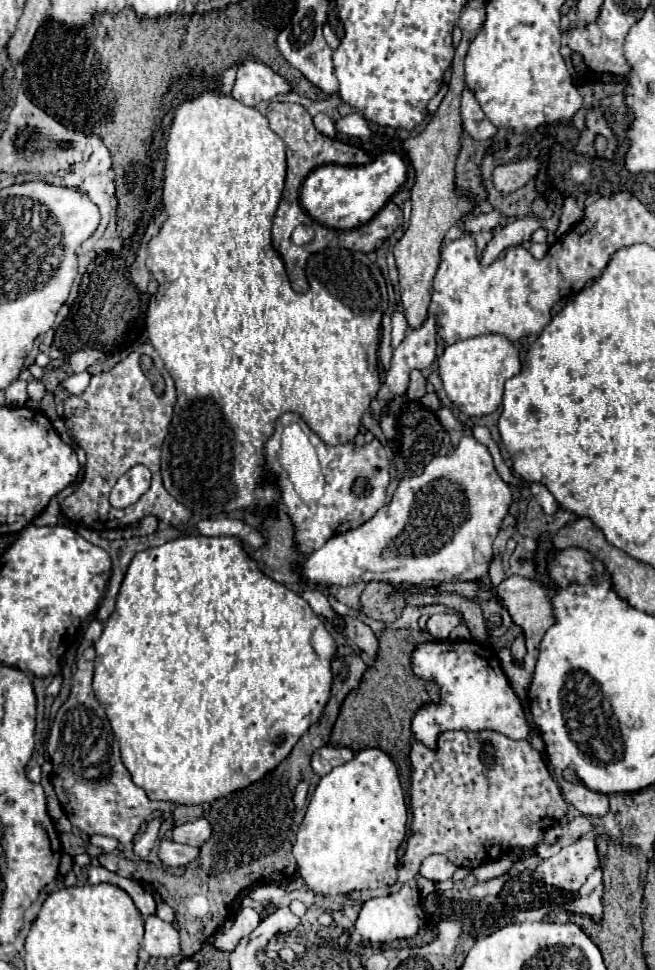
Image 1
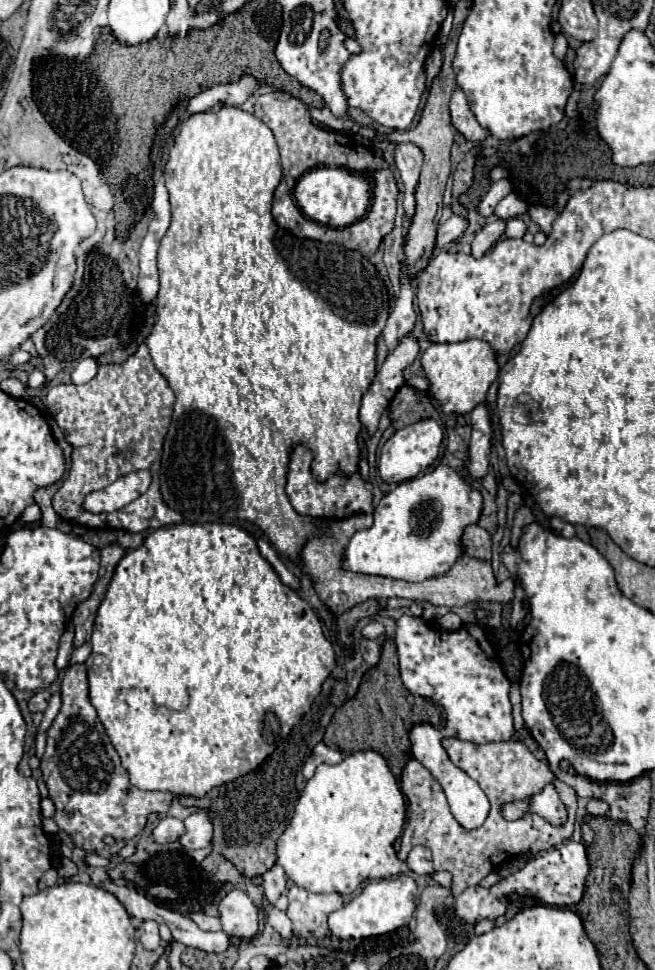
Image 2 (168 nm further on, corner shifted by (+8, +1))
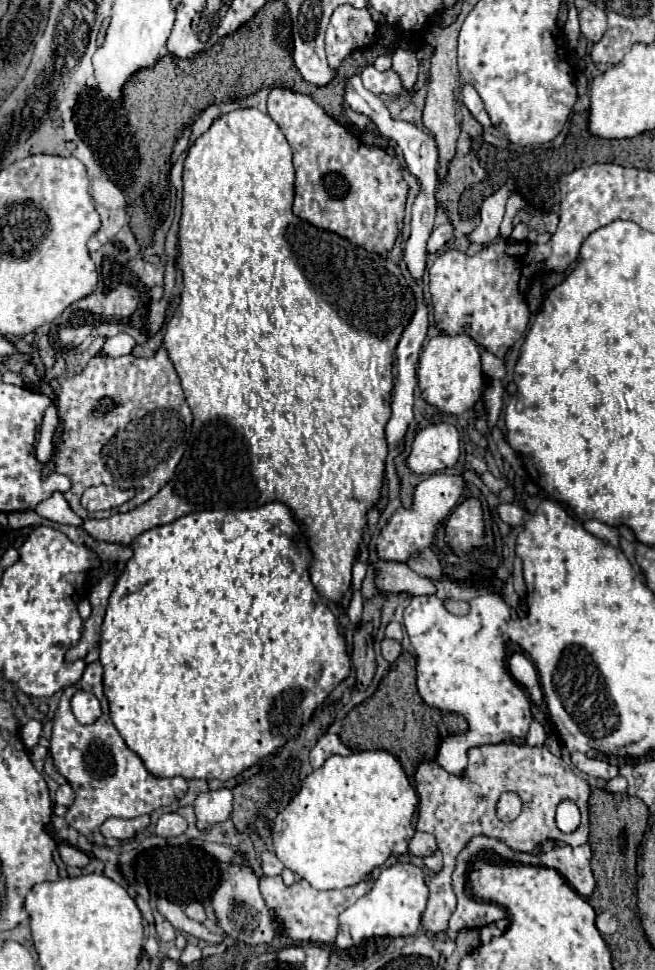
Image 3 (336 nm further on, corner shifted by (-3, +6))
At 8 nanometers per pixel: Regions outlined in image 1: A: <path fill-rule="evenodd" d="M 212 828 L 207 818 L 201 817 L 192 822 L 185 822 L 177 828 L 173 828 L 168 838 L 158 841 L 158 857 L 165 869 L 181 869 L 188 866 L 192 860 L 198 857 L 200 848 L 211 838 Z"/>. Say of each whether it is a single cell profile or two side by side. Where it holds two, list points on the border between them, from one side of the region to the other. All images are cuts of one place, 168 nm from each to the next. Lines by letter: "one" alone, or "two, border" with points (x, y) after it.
A: two, border (169, 837), (174, 841), (199, 849)

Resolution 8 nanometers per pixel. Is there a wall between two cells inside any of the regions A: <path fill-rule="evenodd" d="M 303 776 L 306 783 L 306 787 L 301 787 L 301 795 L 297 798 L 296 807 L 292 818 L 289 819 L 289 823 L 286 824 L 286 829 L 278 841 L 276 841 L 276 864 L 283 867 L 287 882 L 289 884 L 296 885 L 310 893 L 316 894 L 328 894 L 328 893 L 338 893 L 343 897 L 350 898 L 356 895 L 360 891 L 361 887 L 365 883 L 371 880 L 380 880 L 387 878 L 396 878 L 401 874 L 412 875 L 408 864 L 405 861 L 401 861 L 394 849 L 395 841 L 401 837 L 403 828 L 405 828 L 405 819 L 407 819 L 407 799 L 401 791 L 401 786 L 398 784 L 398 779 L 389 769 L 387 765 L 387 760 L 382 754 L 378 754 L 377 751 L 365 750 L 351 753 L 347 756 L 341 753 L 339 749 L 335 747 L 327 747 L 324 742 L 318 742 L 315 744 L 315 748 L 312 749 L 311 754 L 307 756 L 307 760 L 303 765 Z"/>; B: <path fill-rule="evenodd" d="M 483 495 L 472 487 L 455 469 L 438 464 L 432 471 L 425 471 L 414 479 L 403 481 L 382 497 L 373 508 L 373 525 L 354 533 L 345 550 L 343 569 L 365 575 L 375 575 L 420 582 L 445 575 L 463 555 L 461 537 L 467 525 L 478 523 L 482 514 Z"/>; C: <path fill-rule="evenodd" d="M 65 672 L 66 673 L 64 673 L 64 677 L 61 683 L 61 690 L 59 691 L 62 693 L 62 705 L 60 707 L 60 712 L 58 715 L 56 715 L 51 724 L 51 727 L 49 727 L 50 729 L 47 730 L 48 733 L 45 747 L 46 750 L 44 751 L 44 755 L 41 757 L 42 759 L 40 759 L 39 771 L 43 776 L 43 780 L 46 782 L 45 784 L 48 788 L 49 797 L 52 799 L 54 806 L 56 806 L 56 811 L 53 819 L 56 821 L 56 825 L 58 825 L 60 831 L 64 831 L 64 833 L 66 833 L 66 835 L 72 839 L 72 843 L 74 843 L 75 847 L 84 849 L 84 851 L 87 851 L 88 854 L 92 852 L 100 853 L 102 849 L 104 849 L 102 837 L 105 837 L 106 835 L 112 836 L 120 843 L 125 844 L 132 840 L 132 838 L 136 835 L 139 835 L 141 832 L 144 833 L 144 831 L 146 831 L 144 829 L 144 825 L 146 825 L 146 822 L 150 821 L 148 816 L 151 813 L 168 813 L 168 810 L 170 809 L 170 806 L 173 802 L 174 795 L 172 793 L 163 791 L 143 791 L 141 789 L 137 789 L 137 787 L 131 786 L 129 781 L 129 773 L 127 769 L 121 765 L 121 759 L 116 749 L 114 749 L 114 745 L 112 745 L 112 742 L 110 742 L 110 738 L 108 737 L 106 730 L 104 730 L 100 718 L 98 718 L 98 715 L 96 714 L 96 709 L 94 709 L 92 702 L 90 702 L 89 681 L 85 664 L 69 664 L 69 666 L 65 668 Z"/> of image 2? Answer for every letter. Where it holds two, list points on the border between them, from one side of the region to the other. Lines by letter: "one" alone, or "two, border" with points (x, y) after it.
A: two, border (345, 756), (340, 762), (320, 764), (312, 775), (305, 777)
B: one
C: one

